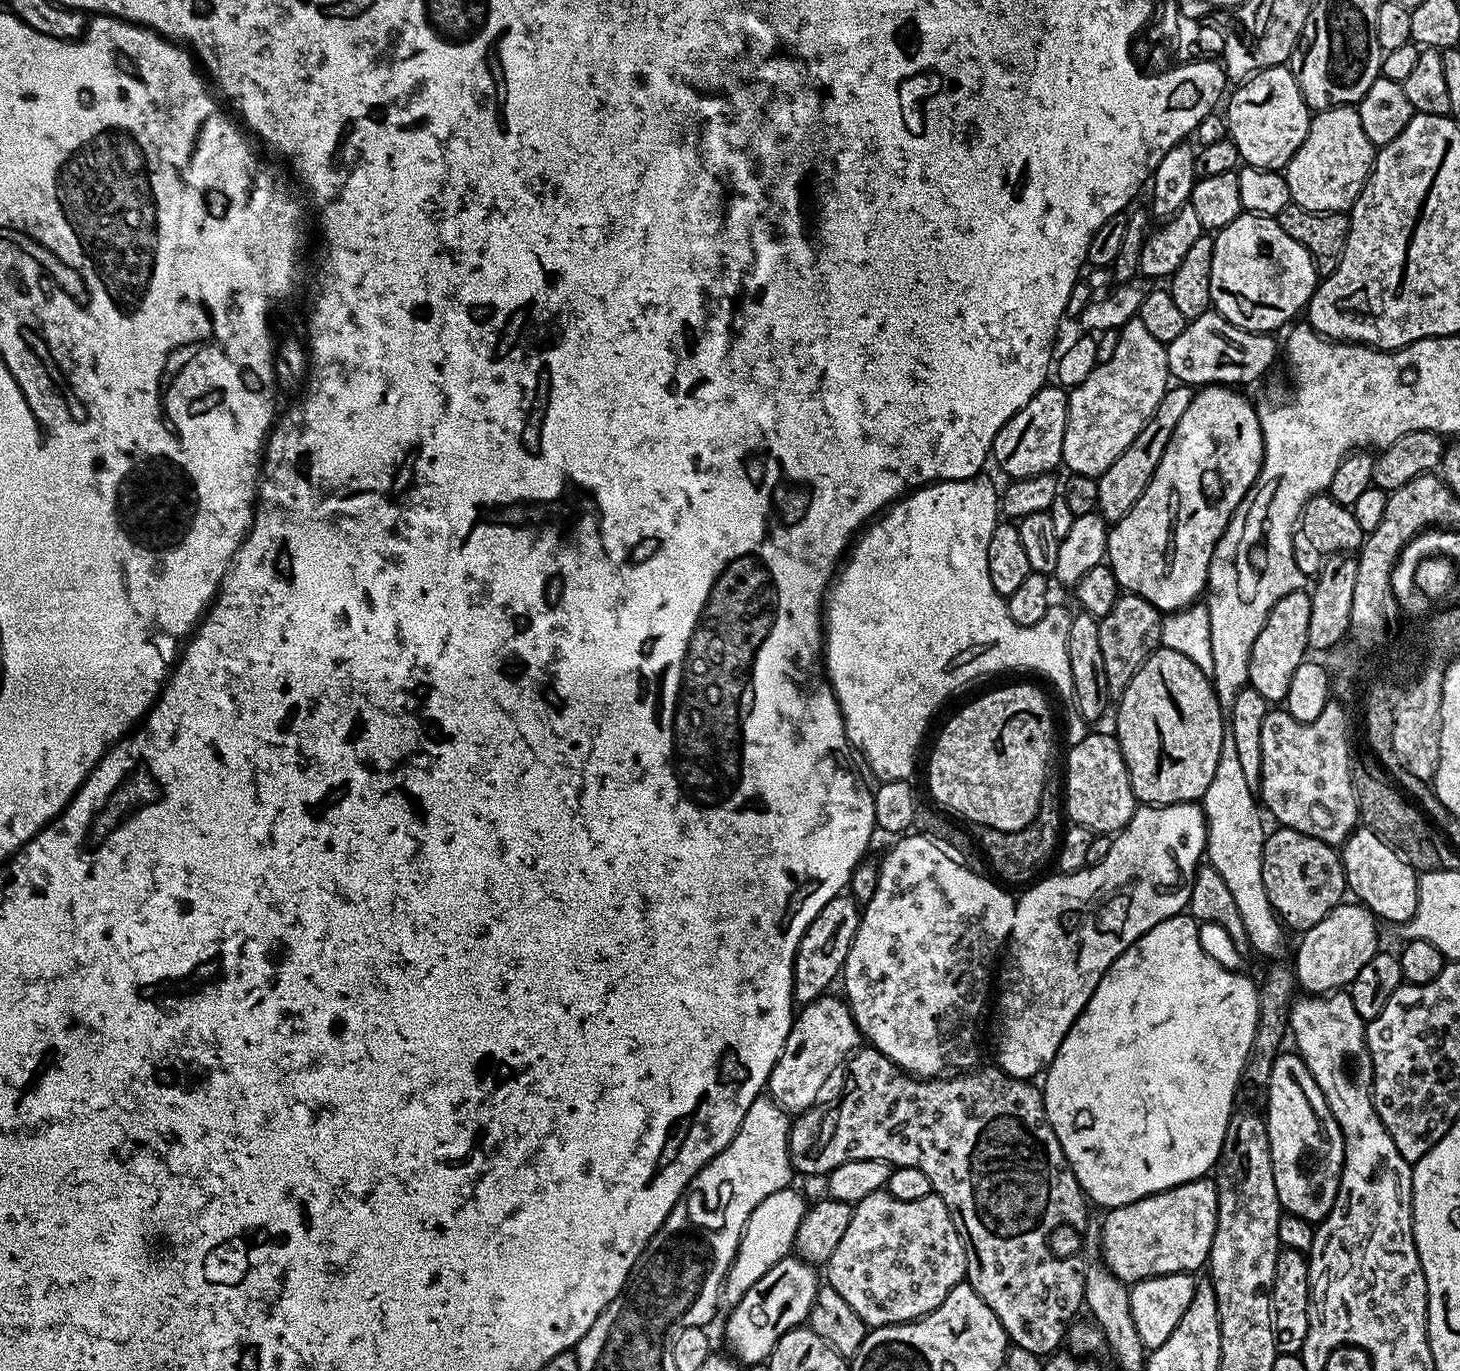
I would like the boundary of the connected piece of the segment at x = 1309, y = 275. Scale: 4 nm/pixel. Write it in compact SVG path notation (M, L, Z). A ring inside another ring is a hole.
M1242 214L1234 218L1230 226L1215 233L1214 262L1210 266L1212 308L1242 330L1279 333L1283 324L1291 325L1297 319L1295 316L1307 309L1317 283L1316 263L1306 246L1294 242L1294 238L1290 238L1290 234L1286 234L1286 230L1282 230L1280 223L1273 217Z

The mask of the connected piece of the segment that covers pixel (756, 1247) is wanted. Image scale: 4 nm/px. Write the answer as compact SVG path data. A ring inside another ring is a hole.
M789 1186L778 1190L762 1198L762 1202L754 1206L754 1214L750 1214L746 1222L736 1257L726 1274L724 1288L720 1292L720 1304L726 1306L725 1309L735 1308L742 1294L746 1294L746 1290L750 1290L750 1286L754 1286L754 1282L758 1282L758 1278L766 1274L766 1270L773 1268L779 1260L793 1251L798 1226L806 1211L806 1203L804 1204L803 1198L794 1189L795 1187Z

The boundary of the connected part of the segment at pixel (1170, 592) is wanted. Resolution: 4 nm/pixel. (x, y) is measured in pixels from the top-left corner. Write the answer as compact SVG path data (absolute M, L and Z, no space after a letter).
M1209 384L1201 387L1193 395L1190 406L1186 406L1186 414L1182 414L1182 418L1178 418L1178 426L1174 426L1174 430L1170 434L1170 442L1162 454L1162 458L1154 470L1154 478L1146 486L1142 498L1138 498L1138 502L1134 502L1130 514L1126 514L1121 520L1115 521L1108 529L1106 563L1112 569L1114 578L1120 583L1120 587L1125 593L1146 598L1146 602L1154 605L1161 614L1171 614L1180 611L1182 608L1188 608L1205 595L1208 586L1208 567L1212 561L1216 544L1222 538L1228 523L1231 522L1233 512L1242 502L1244 495L1254 487L1260 473L1260 467L1264 461L1264 439L1262 438L1262 426L1260 425L1260 412L1240 392L1243 391L1232 386Z

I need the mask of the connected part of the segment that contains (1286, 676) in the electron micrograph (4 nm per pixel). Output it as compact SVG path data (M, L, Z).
M1307 591L1286 594L1270 610L1258 638L1254 638L1254 646L1250 650L1249 685L1262 694L1270 702L1287 701L1290 690L1290 678L1294 678L1294 670L1309 655L1310 649L1306 638L1306 629L1310 626L1311 595Z

